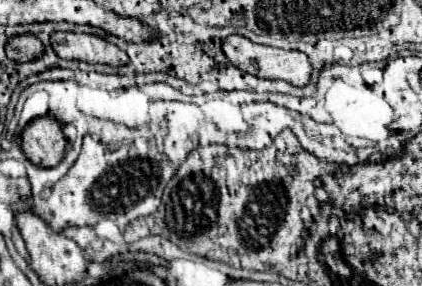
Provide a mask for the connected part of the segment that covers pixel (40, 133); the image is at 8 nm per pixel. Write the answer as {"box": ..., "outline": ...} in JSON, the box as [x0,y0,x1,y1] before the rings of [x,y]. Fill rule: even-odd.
{"box":[21,114,67,166],"outline":[[[49,114],[29,122],[21,134],[21,150],[35,166],[57,166],[67,150],[67,138],[61,124]]]}

